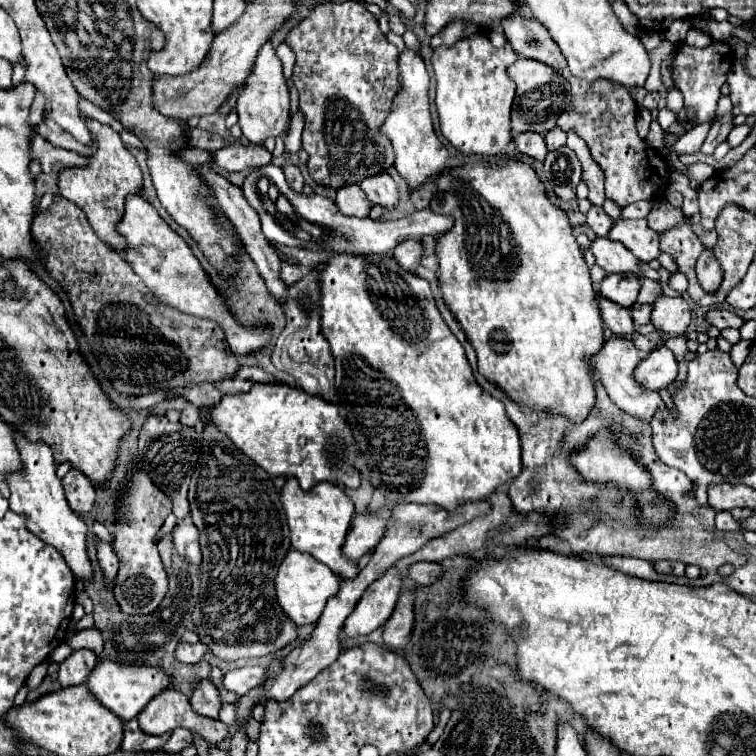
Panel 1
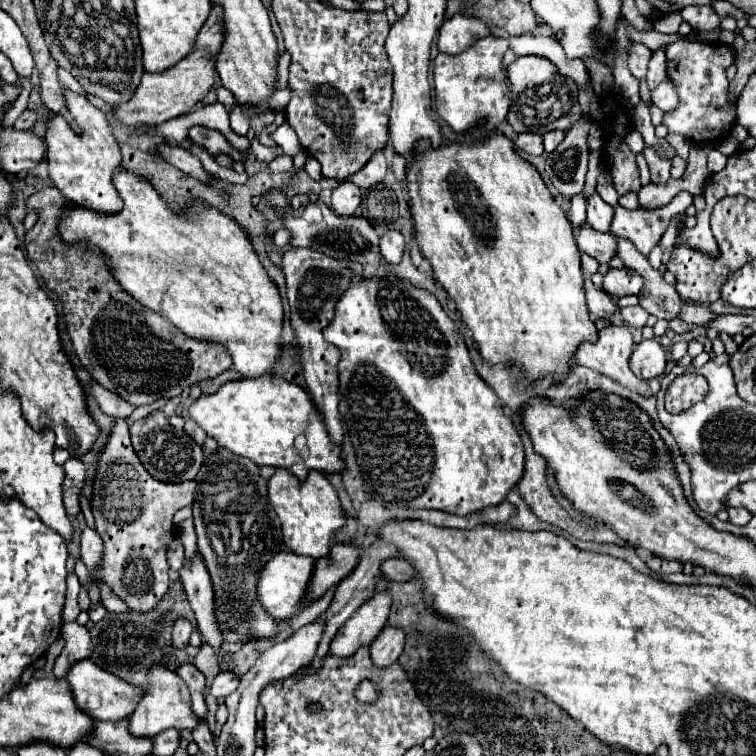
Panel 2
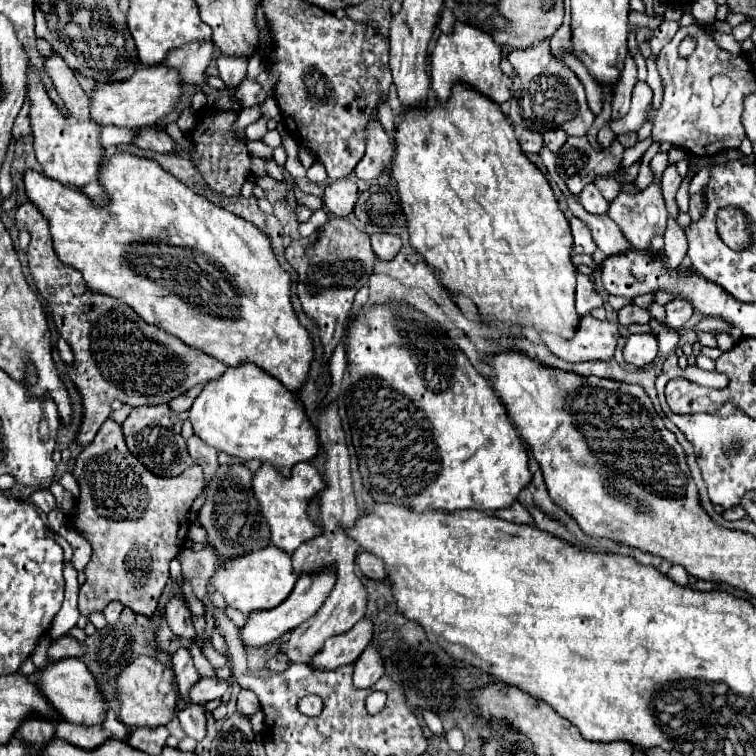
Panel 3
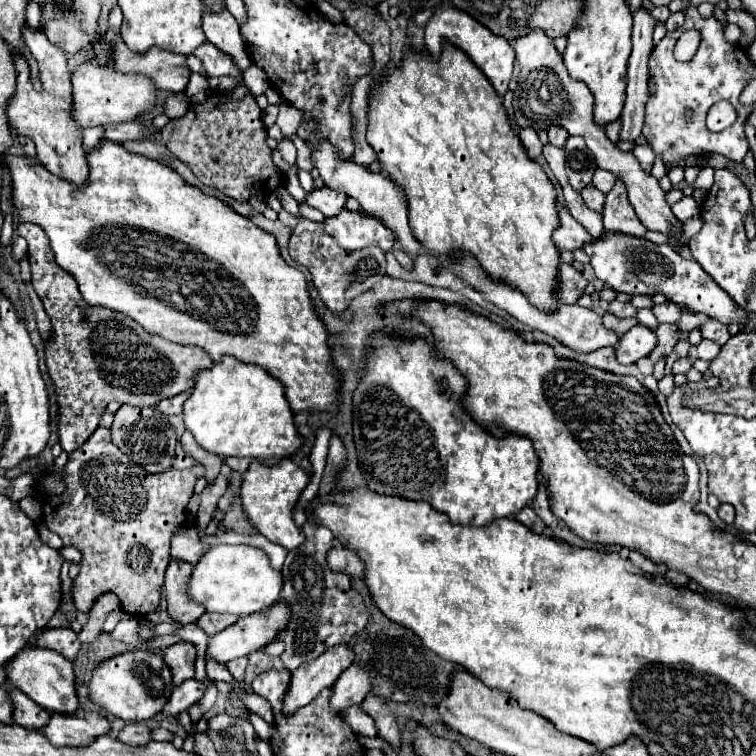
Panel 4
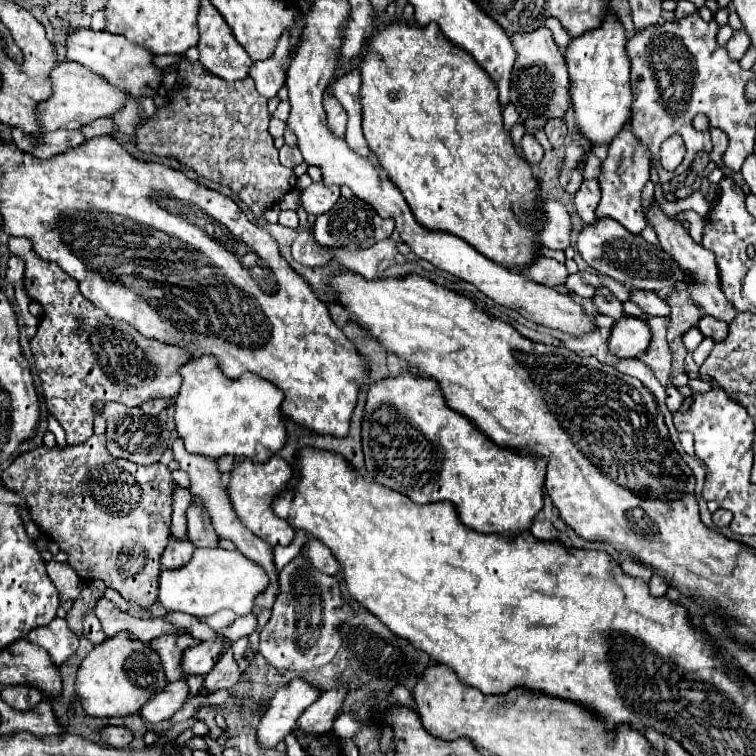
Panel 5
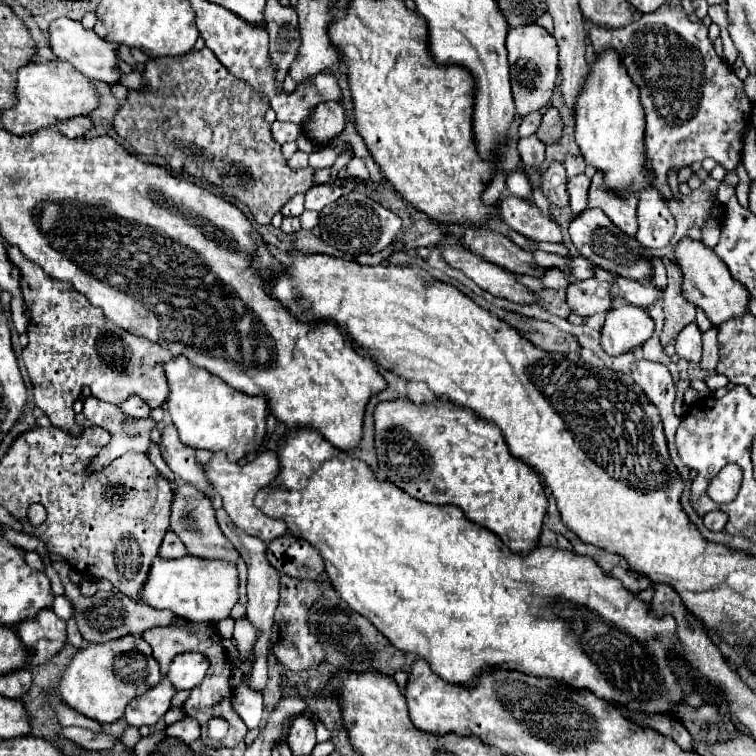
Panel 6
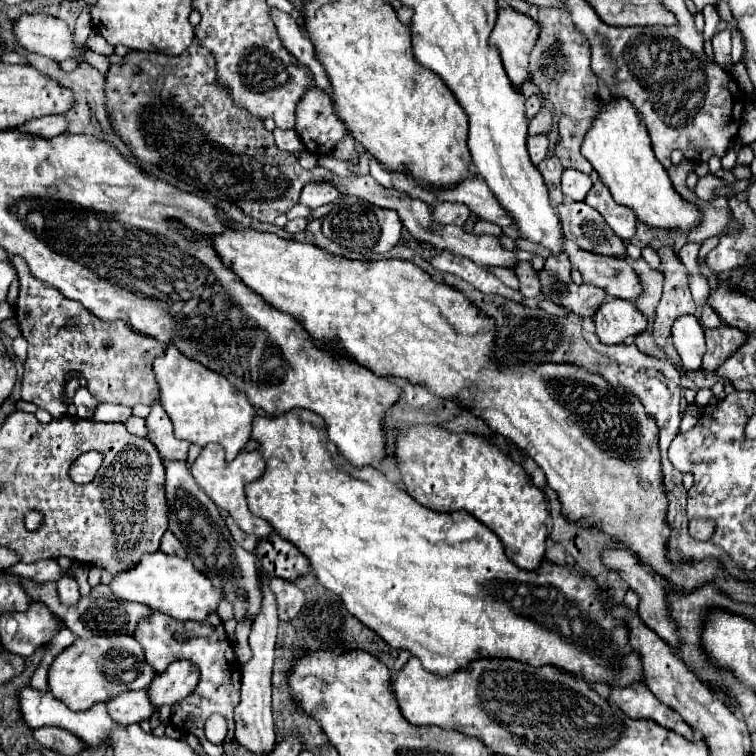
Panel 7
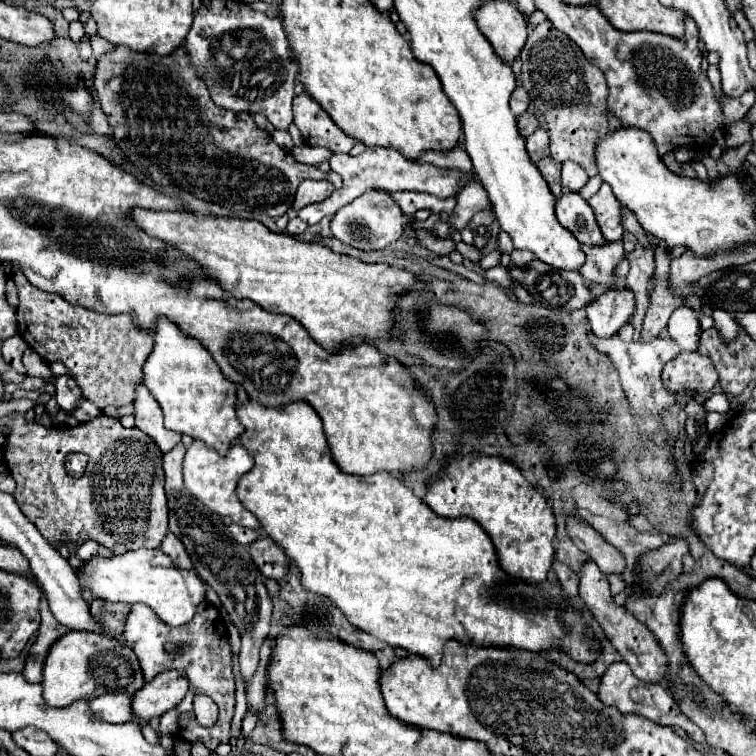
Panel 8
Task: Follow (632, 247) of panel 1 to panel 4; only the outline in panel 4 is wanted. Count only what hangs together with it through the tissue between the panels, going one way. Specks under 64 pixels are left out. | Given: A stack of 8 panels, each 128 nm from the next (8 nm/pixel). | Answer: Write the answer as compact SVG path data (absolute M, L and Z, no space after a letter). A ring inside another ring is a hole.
M702 168L700 170L700 174L698 174L698 178L694 180L694 188L698 188L698 190L708 190L710 186L712 186L712 180L714 180L714 170L712 168ZM620 180L614 184L610 194L606 196L602 214L604 214L604 228L610 234L626 234L626 236L644 238L644 234L648 232L644 224L638 220L632 204L628 204L626 188L622 186Z

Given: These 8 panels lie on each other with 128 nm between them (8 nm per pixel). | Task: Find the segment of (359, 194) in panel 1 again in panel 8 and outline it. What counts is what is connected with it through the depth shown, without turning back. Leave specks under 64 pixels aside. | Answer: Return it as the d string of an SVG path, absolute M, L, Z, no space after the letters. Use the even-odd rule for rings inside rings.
M304 180L296 192L292 208L298 212L300 208L308 204L316 204L328 198L328 182L318 182L318 180Z

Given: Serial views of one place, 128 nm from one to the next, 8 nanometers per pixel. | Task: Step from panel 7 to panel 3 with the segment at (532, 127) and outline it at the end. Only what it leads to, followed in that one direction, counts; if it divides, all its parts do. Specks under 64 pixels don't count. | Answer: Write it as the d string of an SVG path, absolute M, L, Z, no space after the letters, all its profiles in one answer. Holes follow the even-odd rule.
M560 128L558 130L548 130L548 132L544 132L544 146L552 152L558 152L562 148L562 144L566 142L566 138L568 138L566 132L560 132Z

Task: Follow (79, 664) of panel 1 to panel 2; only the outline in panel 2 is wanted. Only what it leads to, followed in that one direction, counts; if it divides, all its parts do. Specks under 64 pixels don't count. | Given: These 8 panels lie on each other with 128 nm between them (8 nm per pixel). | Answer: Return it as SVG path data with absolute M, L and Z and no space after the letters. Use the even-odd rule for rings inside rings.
M68 622L62 628L62 636L64 636L66 646L64 646L62 654L56 658L56 664L52 670L56 678L64 678L66 672L72 668L72 664L76 664L78 660L90 658L90 654L92 654L92 640L84 626L76 624L76 622Z

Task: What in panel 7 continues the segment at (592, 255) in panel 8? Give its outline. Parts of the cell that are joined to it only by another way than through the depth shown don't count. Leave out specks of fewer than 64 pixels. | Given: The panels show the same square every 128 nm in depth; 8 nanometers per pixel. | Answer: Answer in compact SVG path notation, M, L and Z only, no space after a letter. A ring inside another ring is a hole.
M563 234L564 252L570 256L572 266L580 270L584 282L596 284L604 288L604 292L612 298L636 300L642 294L642 284L632 270L630 260L612 260L612 256L592 256L592 252L584 252L572 240Z

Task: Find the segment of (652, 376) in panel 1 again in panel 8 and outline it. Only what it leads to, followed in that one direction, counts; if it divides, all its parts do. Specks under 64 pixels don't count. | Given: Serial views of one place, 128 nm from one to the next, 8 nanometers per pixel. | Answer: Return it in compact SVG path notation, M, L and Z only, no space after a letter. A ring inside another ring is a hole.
M610 288L588 304L588 322L598 338L614 336L634 314L636 304L628 288Z

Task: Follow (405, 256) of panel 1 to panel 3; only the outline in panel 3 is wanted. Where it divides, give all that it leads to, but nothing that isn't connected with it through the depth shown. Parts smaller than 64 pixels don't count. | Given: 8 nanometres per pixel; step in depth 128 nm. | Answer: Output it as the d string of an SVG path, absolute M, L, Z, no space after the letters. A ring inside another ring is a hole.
M372 234L372 250L380 260L392 260L400 246L400 238L394 234Z

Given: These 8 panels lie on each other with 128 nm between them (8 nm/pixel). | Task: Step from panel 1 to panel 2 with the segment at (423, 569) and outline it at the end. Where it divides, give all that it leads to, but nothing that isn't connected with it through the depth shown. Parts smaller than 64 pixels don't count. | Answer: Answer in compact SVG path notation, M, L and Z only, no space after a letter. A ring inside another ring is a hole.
M392 558L392 560L386 560L384 562L384 568L382 568L384 576L392 582L408 582L416 576L416 570L410 562L406 562L404 558Z

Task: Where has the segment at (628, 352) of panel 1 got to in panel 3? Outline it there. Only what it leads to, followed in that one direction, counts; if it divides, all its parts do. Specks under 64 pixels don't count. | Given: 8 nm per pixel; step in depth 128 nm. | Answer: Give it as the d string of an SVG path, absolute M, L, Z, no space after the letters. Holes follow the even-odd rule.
M590 314L580 318L580 326L572 340L560 340L560 336L552 334L538 334L546 348L566 360L566 362L588 362L588 360L602 360L608 362L614 358L618 346L618 324L614 322L600 322Z

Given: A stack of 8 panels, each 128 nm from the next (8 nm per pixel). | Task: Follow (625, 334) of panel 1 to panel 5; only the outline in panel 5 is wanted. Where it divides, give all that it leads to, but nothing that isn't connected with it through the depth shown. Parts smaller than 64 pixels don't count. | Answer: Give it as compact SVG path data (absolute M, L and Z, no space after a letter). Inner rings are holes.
M538 256L530 266L526 266L522 270L524 276L528 276L530 280L542 284L542 286L564 286L566 284L566 278L568 278L568 270L564 264L552 260L552 258L546 258L546 256Z

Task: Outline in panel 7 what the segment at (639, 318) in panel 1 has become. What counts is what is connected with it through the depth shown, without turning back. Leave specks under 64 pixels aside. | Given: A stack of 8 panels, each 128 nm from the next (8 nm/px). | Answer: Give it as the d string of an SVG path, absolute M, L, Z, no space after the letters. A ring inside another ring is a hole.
M564 252L560 256L550 256L544 270L540 270L542 294L548 294L550 300L566 306L580 318L592 318L604 304L606 292L592 284L576 284L570 276L570 270L570 258Z

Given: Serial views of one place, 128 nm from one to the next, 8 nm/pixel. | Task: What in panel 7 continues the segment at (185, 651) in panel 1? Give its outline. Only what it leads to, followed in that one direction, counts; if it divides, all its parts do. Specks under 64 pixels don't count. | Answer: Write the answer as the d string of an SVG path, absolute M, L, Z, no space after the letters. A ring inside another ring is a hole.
M166 530L166 534L162 536L162 544L160 544L160 552L164 552L164 554L172 554L172 556L186 556L186 552L184 552L184 548L182 548L182 544L178 542L178 538L170 532L170 530Z

